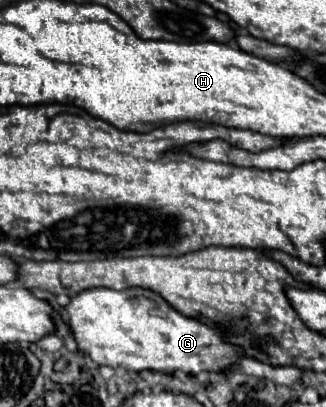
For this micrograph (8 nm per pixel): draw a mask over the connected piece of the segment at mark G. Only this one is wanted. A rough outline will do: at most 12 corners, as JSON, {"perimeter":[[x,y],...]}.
{"perimeter":[[152,290],[70,298],[82,354],[128,372],[222,372],[242,356]]}

